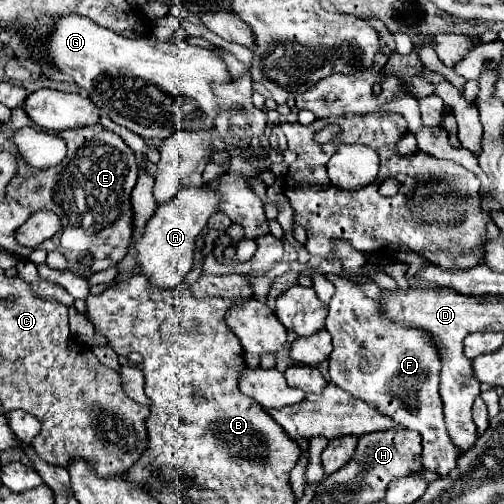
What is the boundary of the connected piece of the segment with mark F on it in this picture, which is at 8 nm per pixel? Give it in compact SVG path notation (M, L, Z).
M335 276L333 284L335 294L325 322L325 328L333 336L333 352L329 356L331 382L355 398L369 402L377 412L393 418L399 426L419 432L423 436L423 468L447 476L461 450L451 444L445 428L439 396L441 358L431 336L425 330L385 320L379 314L377 302L361 292L357 280Z

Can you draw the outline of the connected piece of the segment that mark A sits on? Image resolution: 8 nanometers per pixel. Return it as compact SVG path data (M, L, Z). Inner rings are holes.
M203 184L199 188L185 188L169 202L157 206L153 218L145 226L143 238L135 244L137 262L153 286L175 288L183 282L187 272L193 268L197 240L205 230L209 216L215 212L215 206L221 202L221 196L219 190Z

